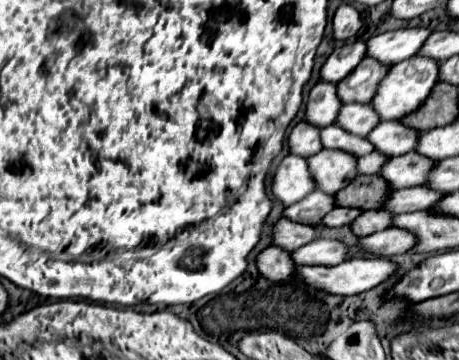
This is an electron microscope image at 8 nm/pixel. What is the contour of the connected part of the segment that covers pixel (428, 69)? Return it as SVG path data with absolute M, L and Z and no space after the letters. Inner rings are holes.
M413 56L411 60L403 60L399 64L395 64L391 68L391 72L383 78L383 82L377 88L375 98L371 100L371 104L375 108L379 108L379 114L383 114L383 120L391 120L391 118L405 118L413 112L417 112L425 100L429 98L429 94L433 92L435 84L439 84L439 68L443 62L433 60L429 56Z

